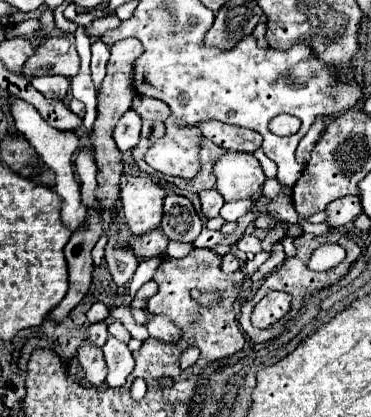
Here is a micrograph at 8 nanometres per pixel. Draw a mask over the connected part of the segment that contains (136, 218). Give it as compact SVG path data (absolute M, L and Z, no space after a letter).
M128 176L122 182L122 212L132 234L146 234L160 226L164 188L148 176Z

